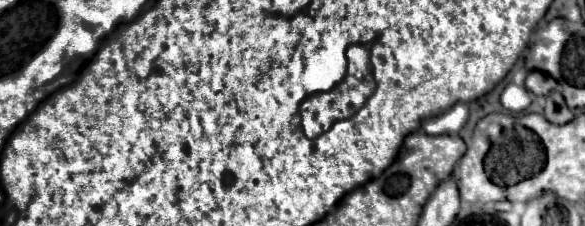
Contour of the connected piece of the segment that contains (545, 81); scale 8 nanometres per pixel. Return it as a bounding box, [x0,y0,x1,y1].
[525,70,557,96]

